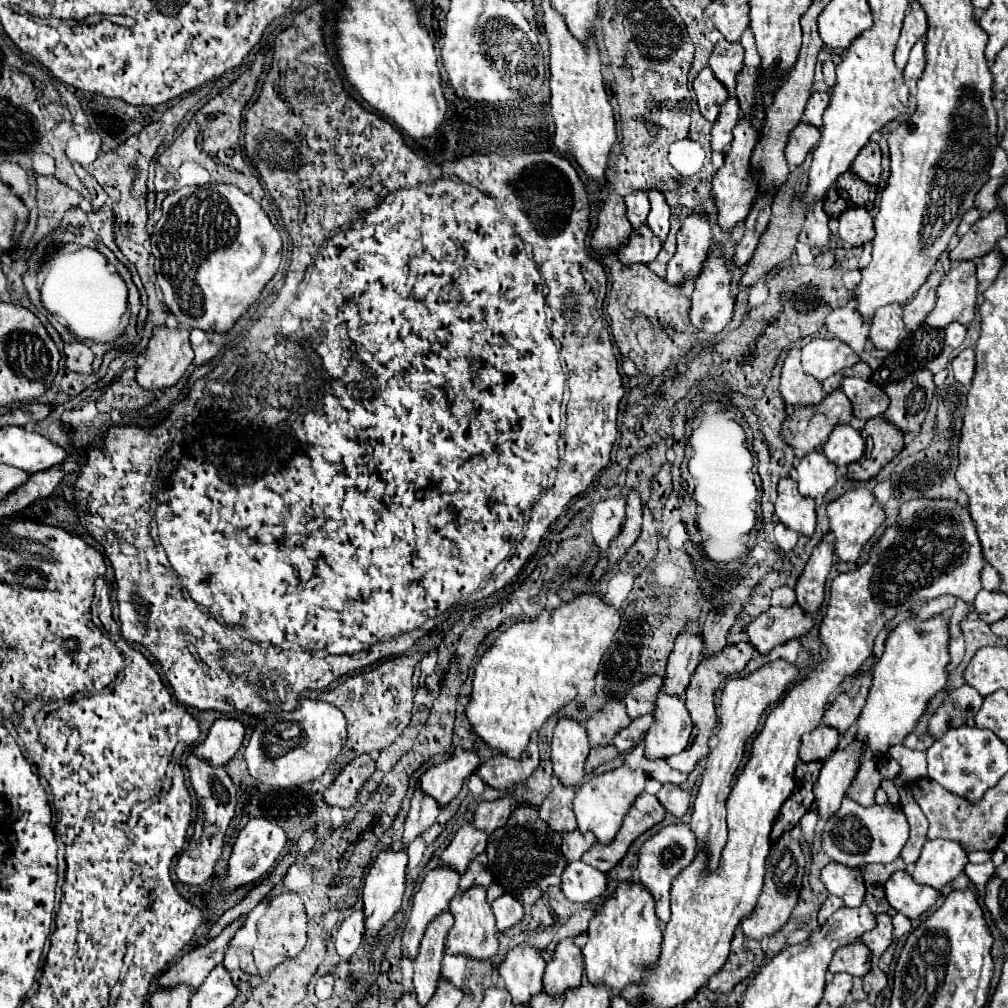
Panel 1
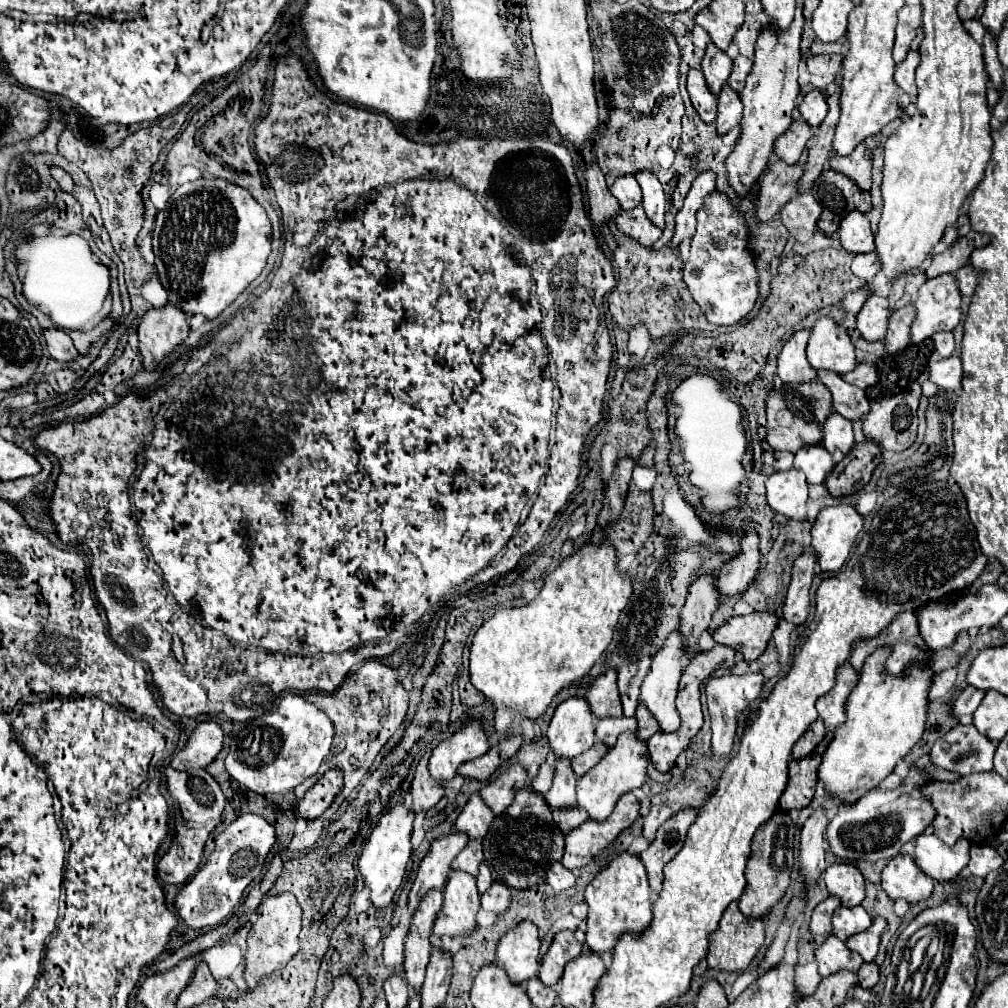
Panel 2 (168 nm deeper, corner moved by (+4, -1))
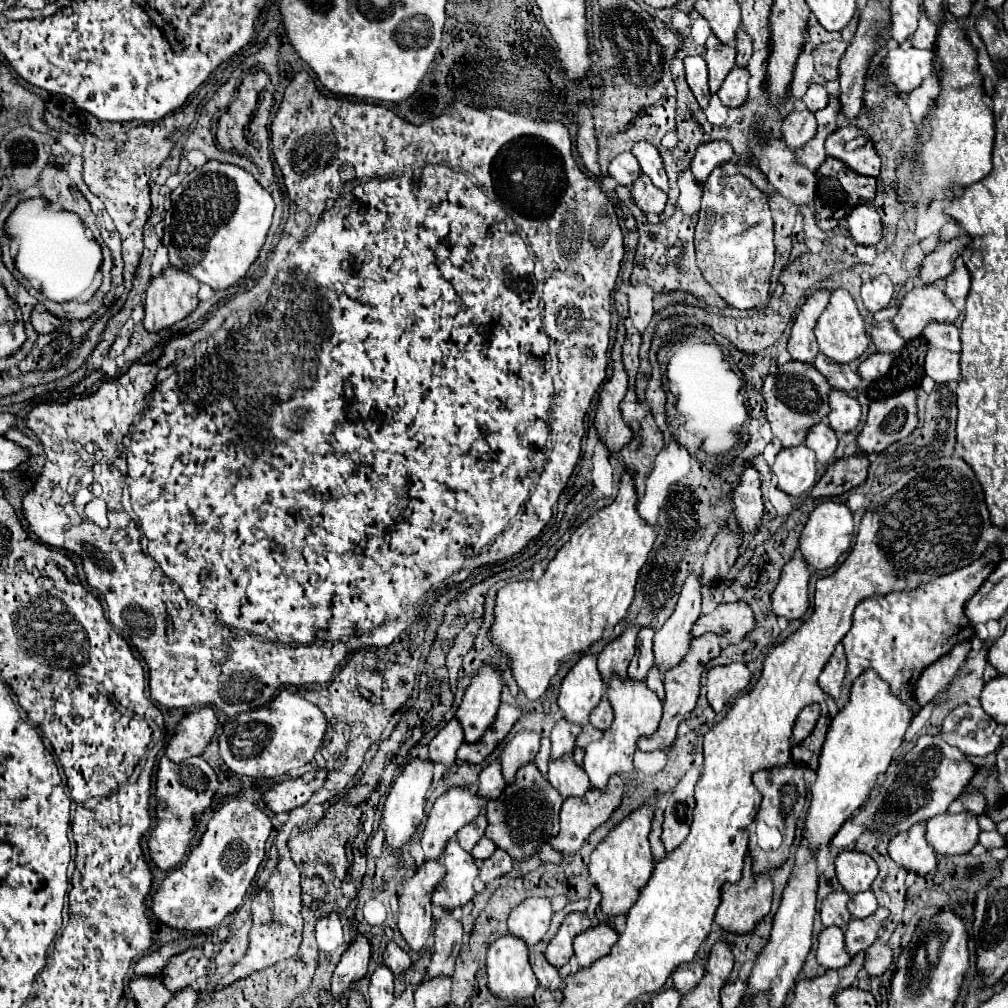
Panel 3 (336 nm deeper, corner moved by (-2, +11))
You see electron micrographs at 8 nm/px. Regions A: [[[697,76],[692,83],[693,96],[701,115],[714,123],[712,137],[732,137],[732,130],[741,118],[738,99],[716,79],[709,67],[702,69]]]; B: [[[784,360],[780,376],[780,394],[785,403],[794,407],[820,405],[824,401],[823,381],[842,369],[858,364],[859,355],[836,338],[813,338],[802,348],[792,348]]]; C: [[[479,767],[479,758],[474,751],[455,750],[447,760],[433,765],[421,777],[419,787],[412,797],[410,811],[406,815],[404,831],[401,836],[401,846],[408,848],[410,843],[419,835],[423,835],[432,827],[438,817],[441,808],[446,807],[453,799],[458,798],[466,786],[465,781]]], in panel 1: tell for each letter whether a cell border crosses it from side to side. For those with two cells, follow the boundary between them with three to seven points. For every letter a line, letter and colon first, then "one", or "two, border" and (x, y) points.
A: two, border (732, 95), (719, 107), (719, 112), (714, 122)
B: two, border (801, 348), (800, 364), (802, 369), (822, 384)
C: two, border (419, 785), (420, 790), (430, 796), (440, 808)

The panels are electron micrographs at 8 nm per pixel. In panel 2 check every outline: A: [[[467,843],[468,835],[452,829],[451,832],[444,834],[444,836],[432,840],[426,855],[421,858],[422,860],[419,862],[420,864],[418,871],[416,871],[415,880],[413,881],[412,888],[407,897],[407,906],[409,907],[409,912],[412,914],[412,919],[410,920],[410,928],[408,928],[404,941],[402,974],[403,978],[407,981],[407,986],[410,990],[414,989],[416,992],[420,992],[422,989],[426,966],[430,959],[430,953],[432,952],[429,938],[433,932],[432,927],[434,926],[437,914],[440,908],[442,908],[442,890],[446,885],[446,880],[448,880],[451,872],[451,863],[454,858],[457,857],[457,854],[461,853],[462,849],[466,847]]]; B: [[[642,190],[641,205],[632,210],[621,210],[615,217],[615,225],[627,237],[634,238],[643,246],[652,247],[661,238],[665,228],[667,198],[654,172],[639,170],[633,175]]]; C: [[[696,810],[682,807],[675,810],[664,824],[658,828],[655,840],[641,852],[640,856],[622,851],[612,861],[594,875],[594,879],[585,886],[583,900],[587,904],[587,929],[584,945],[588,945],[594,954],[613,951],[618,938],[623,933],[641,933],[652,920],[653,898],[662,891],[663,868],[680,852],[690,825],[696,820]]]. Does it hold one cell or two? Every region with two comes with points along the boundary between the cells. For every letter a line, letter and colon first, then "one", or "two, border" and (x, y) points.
A: two, border (441, 890), (439, 888), (431, 888), (420, 899), (412, 914)
B: two, border (641, 205), (644, 213), (662, 229)
C: two, border (639, 856), (647, 875), (652, 898)

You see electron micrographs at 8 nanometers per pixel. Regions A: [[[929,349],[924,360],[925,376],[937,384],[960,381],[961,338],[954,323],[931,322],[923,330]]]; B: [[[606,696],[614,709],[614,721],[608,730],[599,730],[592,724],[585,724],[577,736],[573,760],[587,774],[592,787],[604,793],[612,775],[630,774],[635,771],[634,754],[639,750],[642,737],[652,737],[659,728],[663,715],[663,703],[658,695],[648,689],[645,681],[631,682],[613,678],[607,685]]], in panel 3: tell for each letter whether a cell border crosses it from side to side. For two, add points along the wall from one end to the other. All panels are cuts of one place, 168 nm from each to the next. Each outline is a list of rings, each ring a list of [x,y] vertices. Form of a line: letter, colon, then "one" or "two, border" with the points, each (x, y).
A: two, border (929, 347), (935, 346), (959, 352)
B: two, border (604, 731), (602, 737), (592, 741), (586, 747), (580, 762), (581, 764)

